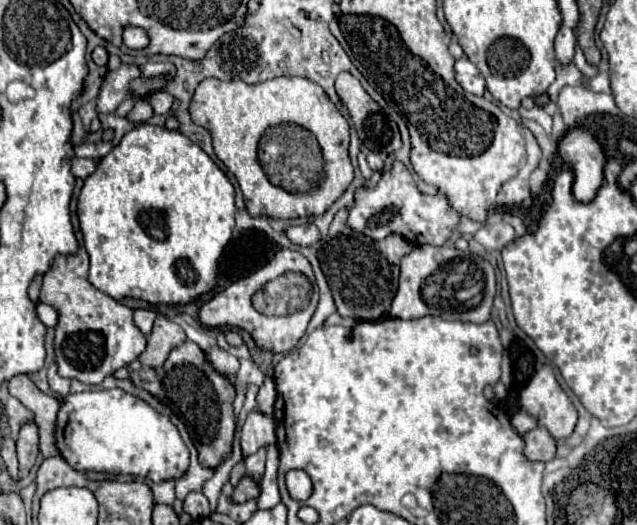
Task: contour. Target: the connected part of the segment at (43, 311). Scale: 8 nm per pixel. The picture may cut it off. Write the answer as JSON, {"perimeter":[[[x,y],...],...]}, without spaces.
{"perimeter":[[[38,303],[36,305],[36,315],[38,315],[38,319],[48,328],[54,328],[56,321],[58,321],[56,311],[50,305],[44,305],[44,303]]]}

